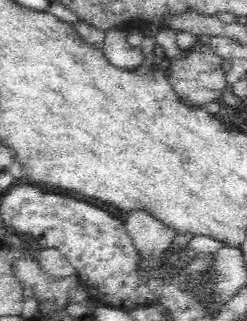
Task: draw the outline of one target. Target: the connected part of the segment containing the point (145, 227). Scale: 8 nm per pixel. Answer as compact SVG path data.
M143 210L129 211L125 226L133 244L139 249L139 255L143 257L139 265L144 272L158 261L160 254L178 235L177 229Z

